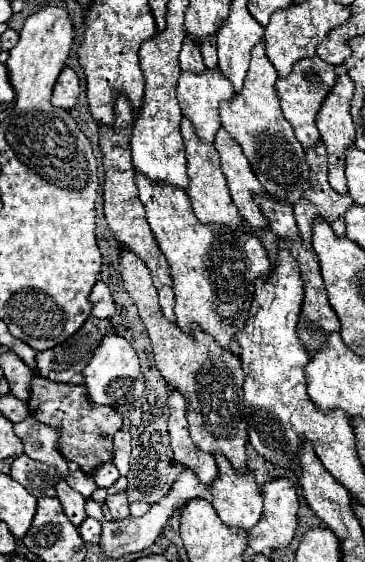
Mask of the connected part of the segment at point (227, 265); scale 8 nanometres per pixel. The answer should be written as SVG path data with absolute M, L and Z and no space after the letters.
M139 170L135 172L139 198L147 210L147 222L163 256L169 262L177 326L185 332L191 332L189 326L195 322L223 348L239 354L241 348L235 340L235 334L249 318L255 290L253 284L259 276L271 272L271 262L261 240L249 228L227 230L227 226L201 224L195 218L183 188L169 186L165 182L149 182L149 178L139 174Z

